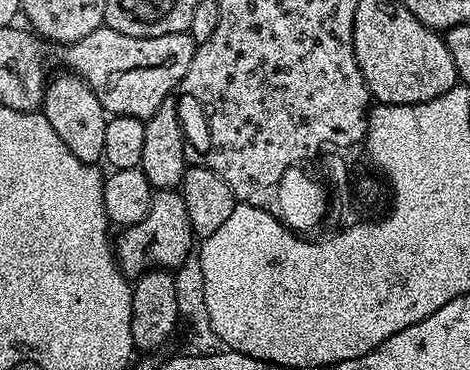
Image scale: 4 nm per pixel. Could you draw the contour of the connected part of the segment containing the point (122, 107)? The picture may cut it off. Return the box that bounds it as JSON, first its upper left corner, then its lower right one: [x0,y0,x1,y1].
[61,24,197,120]

